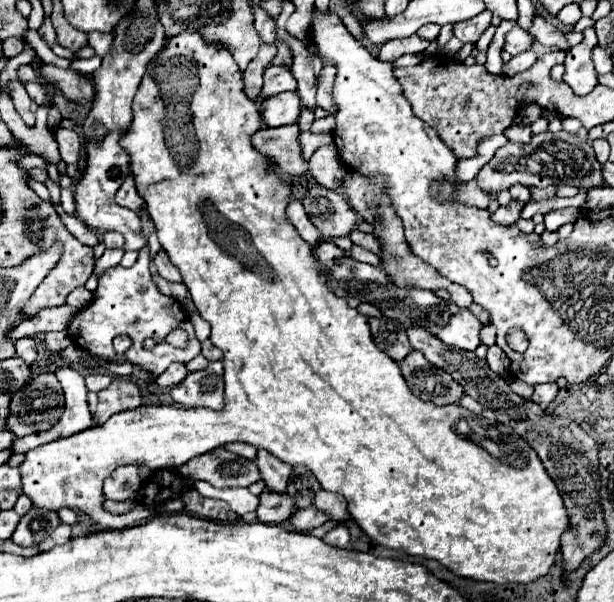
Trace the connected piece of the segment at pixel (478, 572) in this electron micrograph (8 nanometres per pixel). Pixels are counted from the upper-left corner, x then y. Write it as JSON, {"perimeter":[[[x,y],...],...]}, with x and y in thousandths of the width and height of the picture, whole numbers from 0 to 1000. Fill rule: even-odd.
{"perimeter":[[[293,55],[277,61],[274,75],[257,85],[257,91],[241,105],[238,125],[231,128],[231,138],[225,145],[225,154],[215,171],[215,204],[208,214],[199,218],[195,241],[212,261],[212,284],[221,301],[225,324],[238,334],[241,354],[257,380],[257,397],[264,414],[274,420],[277,434],[293,447],[296,453],[296,470],[306,477],[309,493],[326,520],[329,530],[336,530],[345,540],[345,556],[342,566],[365,586],[365,633],[368,633],[368,673],[362,683],[339,683],[339,679],[296,679],[283,673],[267,673],[267,676],[225,676],[212,679],[202,686],[182,689],[173,703],[156,706],[150,713],[140,713],[127,723],[117,723],[111,729],[94,729],[75,739],[65,739],[52,749],[42,752],[42,766],[33,772],[33,789],[36,789],[36,809],[39,819],[52,829],[55,842],[65,846],[85,846],[94,849],[101,842],[127,846],[150,859],[160,872],[169,879],[202,879],[215,872],[228,872],[241,865],[251,852],[241,842],[221,842],[212,852],[202,855],[182,855],[169,849],[166,832],[166,802],[169,796],[195,772],[235,772],[241,779],[283,779],[306,762],[319,756],[332,756],[358,739],[378,736],[378,733],[397,733],[414,739],[417,746],[433,746],[446,759],[459,762],[463,769],[472,772],[498,772],[515,796],[521,799],[524,812],[544,816],[564,826],[567,832],[567,852],[573,862],[593,879],[596,889],[603,889],[612,902],[635,909],[642,914],[655,914],[669,924],[697,925],[713,935],[720,935],[726,945],[736,952],[759,958],[759,962],[775,962],[775,965],[798,965],[798,968],[866,968],[879,958],[886,958],[896,942],[906,932],[906,919],[912,912],[912,892],[915,885],[928,875],[925,869],[925,852],[915,832],[915,822],[899,799],[899,792],[886,782],[886,772],[879,769],[873,749],[840,723],[840,716],[831,716],[831,709],[818,709],[814,703],[798,703],[792,706],[792,696],[785,689],[772,689],[762,679],[752,679],[749,673],[723,673],[713,676],[707,669],[691,669],[681,663],[661,640],[655,616],[645,600],[638,600],[625,583],[612,576],[603,556],[599,543],[599,527],[586,523],[580,513],[567,507],[564,497],[547,493],[537,477],[534,477],[534,447],[521,440],[521,434],[511,427],[508,407],[495,404],[489,397],[485,384],[469,370],[466,360],[466,341],[472,337],[472,321],[476,307],[463,301],[450,284],[443,284],[443,267],[427,257],[423,251],[414,248],[410,241],[410,224],[427,214],[427,191],[420,181],[420,171],[410,168],[397,154],[397,135],[394,135],[394,118],[378,98],[375,85],[336,71],[326,58],[319,55]]]}

